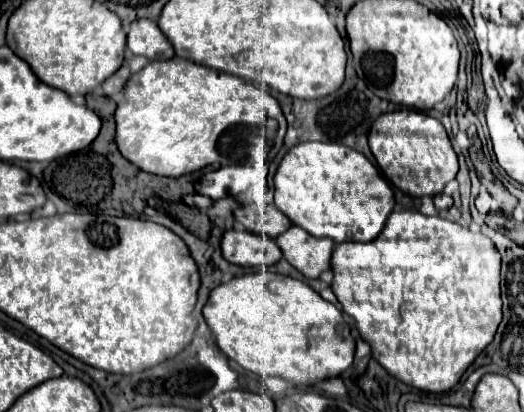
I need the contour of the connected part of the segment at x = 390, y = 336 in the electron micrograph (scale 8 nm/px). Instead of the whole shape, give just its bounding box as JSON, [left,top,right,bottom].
[331,210,501,392]

